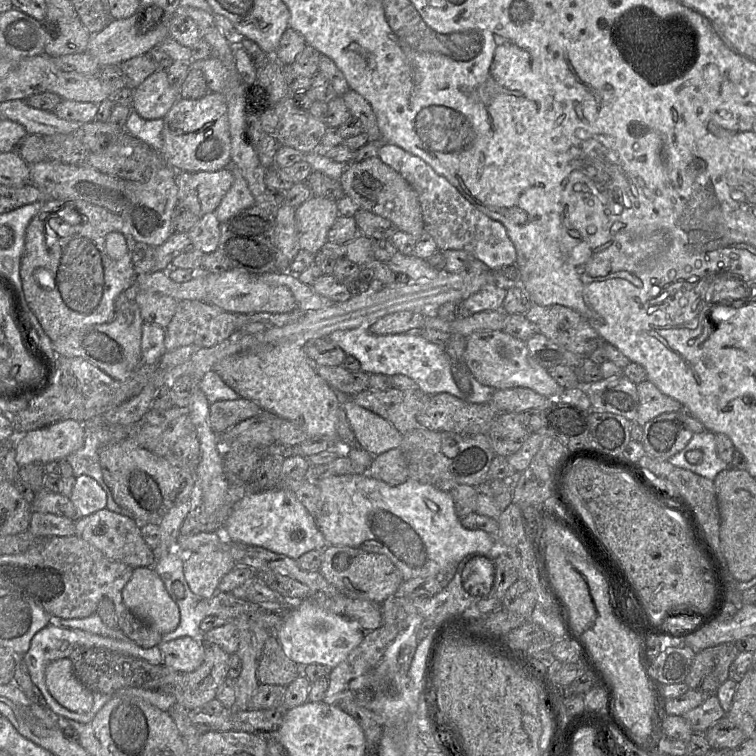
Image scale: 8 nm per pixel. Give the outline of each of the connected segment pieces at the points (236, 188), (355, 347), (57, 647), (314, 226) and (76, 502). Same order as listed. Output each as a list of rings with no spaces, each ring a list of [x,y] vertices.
[[[232,163],[226,168],[231,170],[234,180],[232,186],[214,211],[219,223],[228,220],[239,211],[256,204],[247,182],[239,170]]]
[[[360,326],[351,330],[335,331],[328,336],[328,339],[337,344],[347,356],[355,357],[361,364],[361,371],[369,375],[382,374],[388,377],[396,374],[405,375],[414,380],[418,388],[429,396],[449,393],[474,404],[489,403],[492,399],[496,390],[482,385],[473,375],[471,375],[471,393],[464,394],[453,378],[445,350],[428,342],[418,333],[374,335],[368,331],[368,328],[368,326]]]
[[[52,621],[46,627],[39,630],[32,638],[29,650],[21,657],[27,666],[32,682],[39,688],[42,693],[46,705],[58,716],[63,718],[74,720],[80,723],[89,723],[95,717],[95,713],[89,711],[85,716],[80,716],[80,713],[70,711],[63,707],[49,692],[46,682],[45,682],[45,670],[46,667],[55,660],[68,658],[72,651],[78,646],[88,646],[88,645],[105,645],[103,643],[113,643],[111,640],[104,640],[97,634],[86,632],[80,629],[69,629],[60,626],[58,621]]]
[[[311,197],[295,208],[301,250],[317,253],[328,242],[328,232],[339,216],[336,200]]]
[[[87,475],[76,477],[71,495],[72,504],[79,513],[79,517],[89,516],[106,508],[107,495],[97,481]]]

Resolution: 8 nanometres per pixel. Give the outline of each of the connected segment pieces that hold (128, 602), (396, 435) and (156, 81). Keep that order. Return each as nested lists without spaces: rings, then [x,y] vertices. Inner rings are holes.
[[[154,567],[133,570],[122,590],[122,600],[135,617],[162,635],[174,631],[179,625],[179,608]]]
[[[350,398],[343,404],[343,408],[357,446],[374,457],[401,446],[403,435],[387,420],[359,406]]]
[[[157,70],[133,89],[132,110],[146,120],[163,119],[179,98],[179,89],[174,89],[170,85],[166,71]]]

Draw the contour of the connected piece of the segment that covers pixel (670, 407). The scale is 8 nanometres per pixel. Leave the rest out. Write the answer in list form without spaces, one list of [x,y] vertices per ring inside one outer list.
[[[649,380],[637,384],[637,393],[638,412],[635,421],[632,422],[637,422],[641,426],[660,414],[683,410],[680,402],[661,392]]]

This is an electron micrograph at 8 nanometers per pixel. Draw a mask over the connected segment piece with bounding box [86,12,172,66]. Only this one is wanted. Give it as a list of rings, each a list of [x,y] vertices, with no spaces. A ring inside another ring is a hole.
[[[136,12],[129,18],[112,20],[104,29],[97,33],[91,33],[86,52],[92,55],[100,66],[120,65],[122,62],[147,54],[149,50],[157,46],[169,36],[169,24],[172,18],[164,14],[161,21],[146,33],[141,33],[141,22],[144,13]]]

